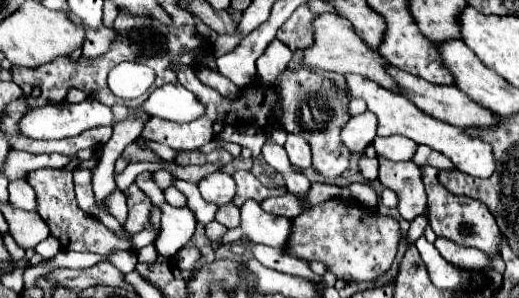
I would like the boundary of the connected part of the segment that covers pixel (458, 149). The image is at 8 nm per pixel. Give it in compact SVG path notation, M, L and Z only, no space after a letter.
M347 76L347 90L351 92L353 98L363 98L367 102L367 108L379 118L379 128L377 128L377 136L407 136L417 144L425 144L435 152L445 154L447 158L453 160L453 164L457 166L457 170L475 176L475 178L489 178L495 172L495 158L493 158L493 150L487 142L483 142L481 138L475 138L471 134L467 134L463 128L455 128L443 120L437 120L425 112L421 112L411 100L407 100L403 94L393 94L387 92L385 88L379 88L379 84L361 78L361 76Z

